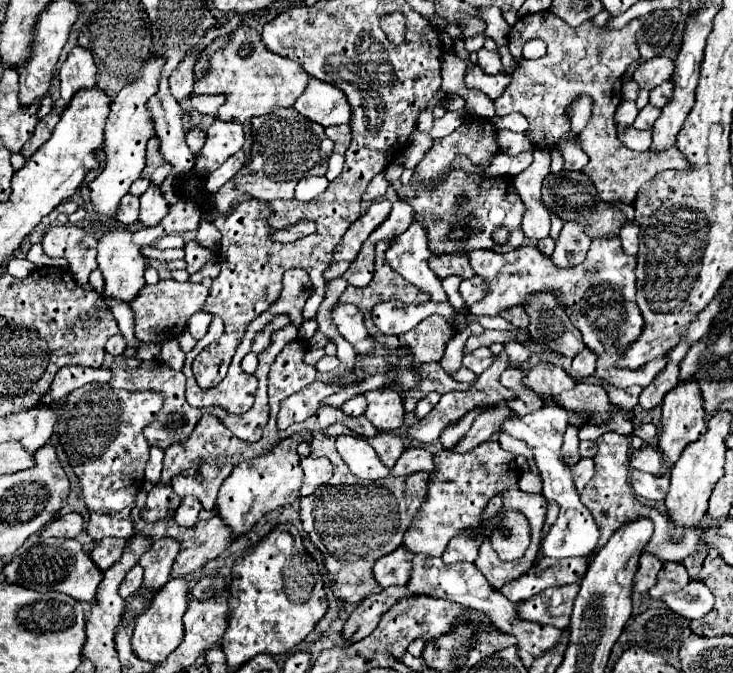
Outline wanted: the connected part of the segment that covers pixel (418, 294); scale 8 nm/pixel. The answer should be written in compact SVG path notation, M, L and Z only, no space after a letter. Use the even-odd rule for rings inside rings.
M387 243L377 245L377 261L375 261L373 281L361 289L349 285L339 299L339 302L357 305L365 313L365 321L373 321L371 311L377 303L383 303L383 301L391 301L391 299L397 299L403 303L429 301L427 293L417 289L413 283L409 283L405 277L401 277L397 271L393 271L385 263L385 249L387 249Z

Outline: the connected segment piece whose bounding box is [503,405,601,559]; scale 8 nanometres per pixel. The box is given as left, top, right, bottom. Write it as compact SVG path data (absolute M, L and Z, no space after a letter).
M543 405L539 411L525 417L511 417L503 425L503 431L511 433L517 439L523 439L527 447L533 451L533 461L539 469L539 475L543 477L543 495L545 499L557 501L561 507L555 525L549 529L547 537L543 539L543 555L555 557L555 559L593 555L601 535L591 511L581 503L579 493L573 485L571 471L565 465L561 455L561 443L563 443L563 433L567 425L569 425L569 411L565 411L559 405Z

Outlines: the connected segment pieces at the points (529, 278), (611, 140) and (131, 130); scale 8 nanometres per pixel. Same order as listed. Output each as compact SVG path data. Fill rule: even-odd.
M595 239L587 253L587 259L571 269L557 269L551 257L541 255L535 247L519 247L517 251L509 253L495 253L495 251L471 251L467 253L471 259L471 267L477 275L481 275L489 287L489 293L479 303L469 307L473 315L499 315L503 309L527 303L531 295L541 291L551 291L561 307L567 311L569 319L583 335L583 343L591 347L597 355L597 369L595 375L605 385L627 389L631 385L647 387L653 381L653 375L665 367L669 355L661 359L651 359L645 367L637 369L619 369L617 359L621 351L641 335L641 327L645 325L641 319L641 311L635 303L635 257L629 257L621 249L619 239Z
M543 11L519 17L509 31L509 51L519 59L519 67L511 71L511 85L495 101L497 115L509 115L513 111L521 113L529 121L529 139L535 147L553 149L565 133L571 131L571 121L567 111L579 95L593 99L593 111L587 125L581 131L581 147L589 155L589 163L583 167L583 173L593 181L597 193L607 203L627 203L631 205L637 197L637 191L643 183L653 179L663 169L687 171L689 163L677 147L671 147L663 153L643 151L635 153L627 149L615 131L615 111L623 101L623 83L621 77L627 67L639 57L635 33L641 31L641 21L633 19L623 29L595 27L593 21L585 21L579 27L569 27L557 15ZM531 39L543 39L547 53L541 59L529 61L521 57L521 47Z
M151 55L147 59L147 63L143 65L139 77L133 83L125 85L111 103L111 113L109 113L107 127L105 127L105 147L103 147L107 153L105 169L89 185L91 201L93 201L97 215L107 219L109 223L113 221L113 217L117 213L117 205L119 205L121 197L129 193L131 183L139 179L139 175L145 167L145 145L151 137L155 137L155 125L149 115L147 101L157 93L163 65L165 65L165 59L161 59L161 55Z

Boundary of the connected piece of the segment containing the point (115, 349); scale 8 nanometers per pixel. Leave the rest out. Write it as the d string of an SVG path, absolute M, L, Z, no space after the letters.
M121 333L113 335L107 341L107 353L111 353L111 355L121 355L125 351L125 347L127 347L127 341L125 341L125 337Z

